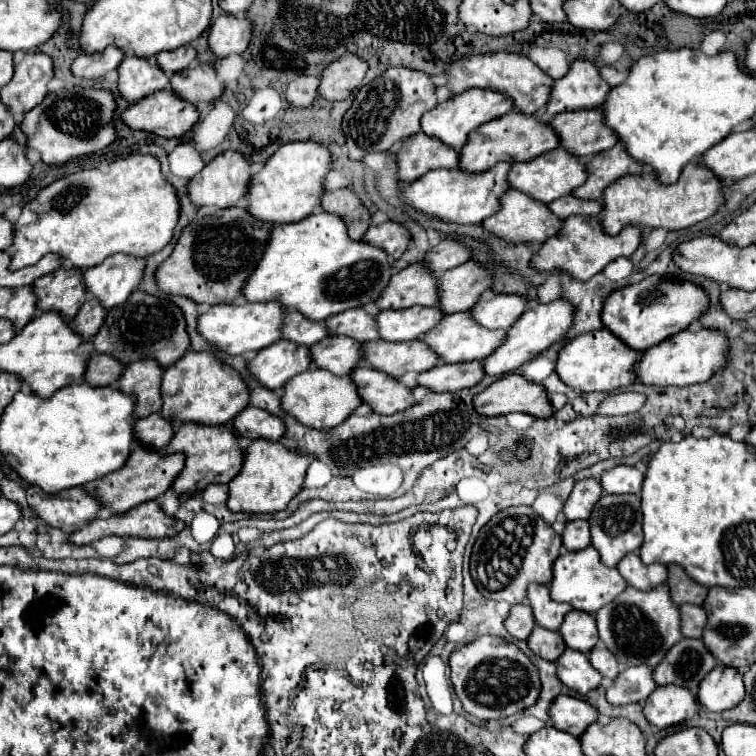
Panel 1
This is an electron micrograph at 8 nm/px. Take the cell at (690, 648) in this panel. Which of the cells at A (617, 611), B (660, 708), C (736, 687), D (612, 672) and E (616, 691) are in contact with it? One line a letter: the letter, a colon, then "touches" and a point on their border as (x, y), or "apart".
A: touches (667, 652)
B: touches (678, 685)
C: touches (705, 677)
D: apart
E: touches (653, 677)

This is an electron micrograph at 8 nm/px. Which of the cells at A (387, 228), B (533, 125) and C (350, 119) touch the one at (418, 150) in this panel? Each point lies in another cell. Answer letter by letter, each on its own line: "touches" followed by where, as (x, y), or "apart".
A: apart
B: touches (458, 159)
C: touches (405, 138)

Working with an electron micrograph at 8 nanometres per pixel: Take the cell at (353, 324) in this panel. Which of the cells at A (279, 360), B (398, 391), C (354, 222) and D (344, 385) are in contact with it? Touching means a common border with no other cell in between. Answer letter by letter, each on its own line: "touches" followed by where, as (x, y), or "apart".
A: apart
B: apart
C: apart
D: apart

